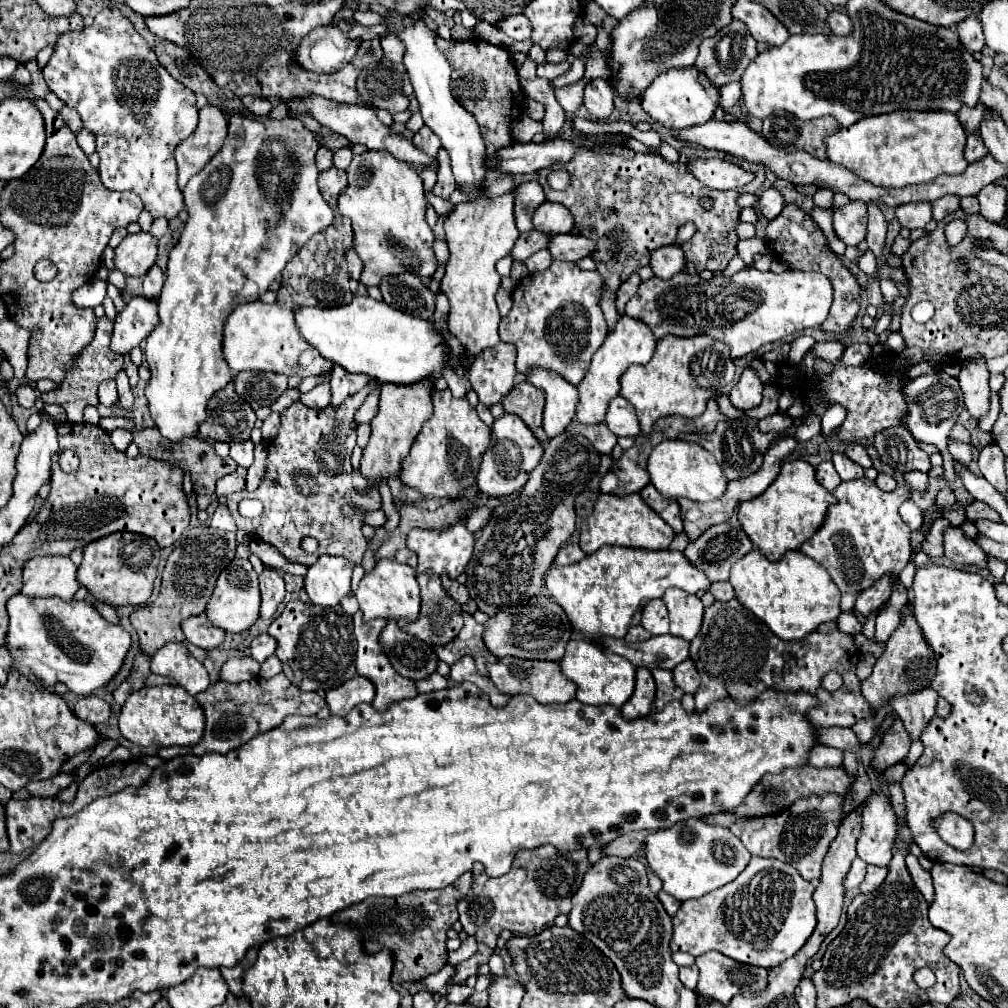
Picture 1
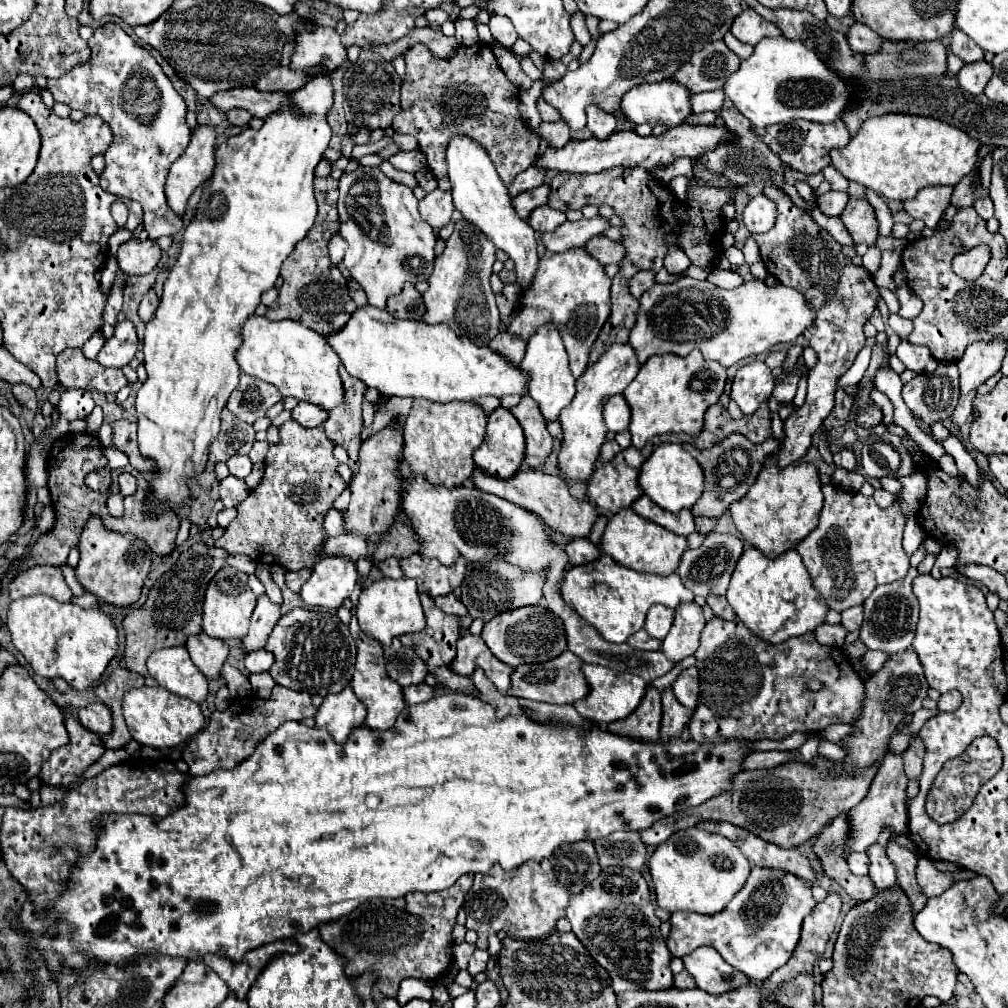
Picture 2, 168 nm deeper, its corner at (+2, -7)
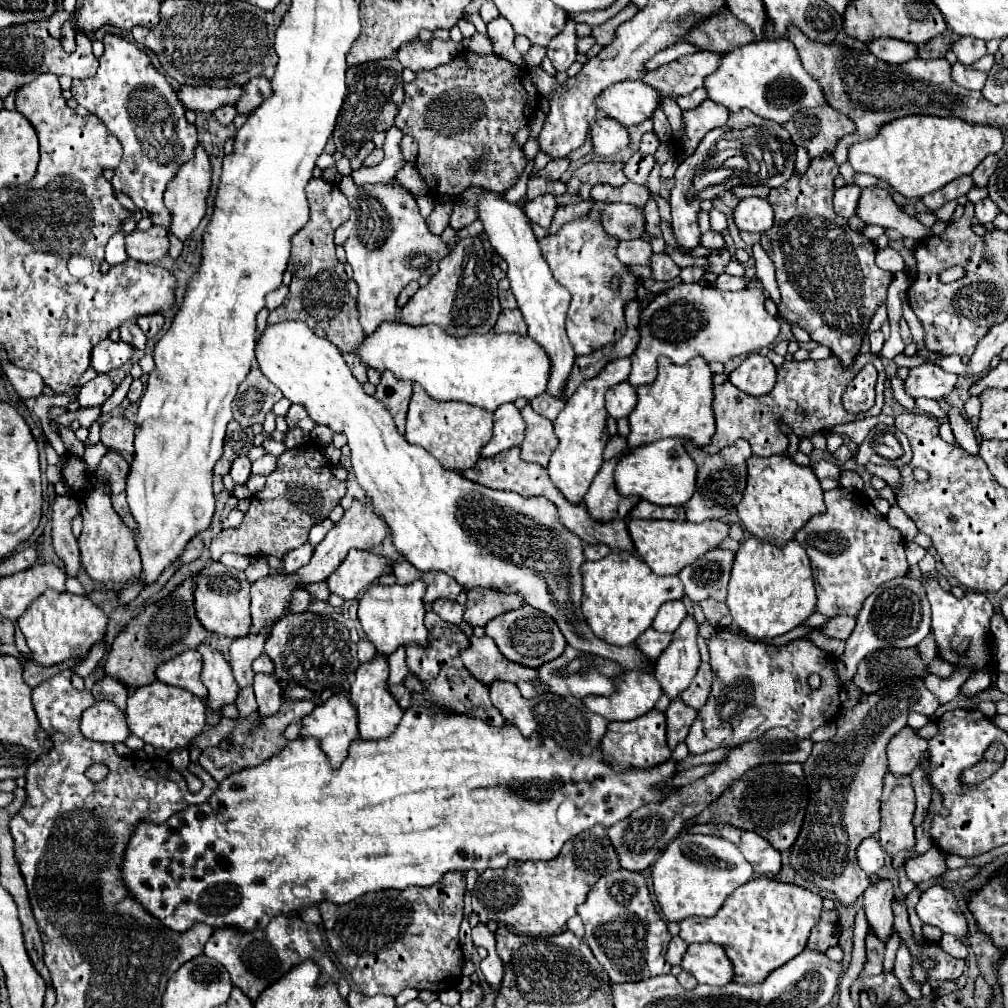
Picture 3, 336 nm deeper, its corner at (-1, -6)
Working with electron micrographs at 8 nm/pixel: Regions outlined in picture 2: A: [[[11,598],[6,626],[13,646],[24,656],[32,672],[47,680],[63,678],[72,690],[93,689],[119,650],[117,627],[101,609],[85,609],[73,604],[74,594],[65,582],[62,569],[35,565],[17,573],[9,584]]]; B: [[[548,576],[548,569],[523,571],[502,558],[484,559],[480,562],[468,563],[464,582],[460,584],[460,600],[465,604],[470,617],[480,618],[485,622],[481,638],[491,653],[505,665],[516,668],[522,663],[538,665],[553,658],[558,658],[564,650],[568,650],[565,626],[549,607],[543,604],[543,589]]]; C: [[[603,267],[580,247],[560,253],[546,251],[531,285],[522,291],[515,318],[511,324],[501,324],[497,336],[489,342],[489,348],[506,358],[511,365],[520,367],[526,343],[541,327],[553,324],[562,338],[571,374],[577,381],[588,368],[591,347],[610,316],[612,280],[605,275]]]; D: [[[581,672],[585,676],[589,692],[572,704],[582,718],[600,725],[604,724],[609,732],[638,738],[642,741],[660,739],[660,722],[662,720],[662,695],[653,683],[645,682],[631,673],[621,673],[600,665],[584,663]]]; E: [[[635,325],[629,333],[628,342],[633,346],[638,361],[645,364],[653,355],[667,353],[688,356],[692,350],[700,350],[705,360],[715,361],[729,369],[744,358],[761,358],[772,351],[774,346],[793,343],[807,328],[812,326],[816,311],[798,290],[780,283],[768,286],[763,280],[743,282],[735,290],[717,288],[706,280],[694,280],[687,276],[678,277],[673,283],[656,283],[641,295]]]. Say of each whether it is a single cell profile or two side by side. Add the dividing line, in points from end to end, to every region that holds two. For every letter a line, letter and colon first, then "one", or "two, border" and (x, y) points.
A: two, border (13, 601), (37, 594), (50, 595), (62, 602), (70, 601)
B: two, border (542, 602), (508, 609), (485, 623)
C: two, border (500, 331), (505, 330), (516, 335), (525, 343)
D: two, border (648, 683), (643, 697), (631, 713), (605, 725)
E: one

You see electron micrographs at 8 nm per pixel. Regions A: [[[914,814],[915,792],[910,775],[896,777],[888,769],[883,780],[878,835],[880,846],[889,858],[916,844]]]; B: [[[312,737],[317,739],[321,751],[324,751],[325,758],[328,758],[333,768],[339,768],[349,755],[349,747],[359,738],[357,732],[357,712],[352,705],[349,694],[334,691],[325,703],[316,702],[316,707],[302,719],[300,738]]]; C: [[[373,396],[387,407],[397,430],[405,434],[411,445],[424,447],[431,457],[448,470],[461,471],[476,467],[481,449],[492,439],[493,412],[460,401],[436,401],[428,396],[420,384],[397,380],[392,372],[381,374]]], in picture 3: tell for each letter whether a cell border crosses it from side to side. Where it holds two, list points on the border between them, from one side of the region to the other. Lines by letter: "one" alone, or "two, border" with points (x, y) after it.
A: one
B: one
C: two, border (413, 384), (404, 421), (405, 433)

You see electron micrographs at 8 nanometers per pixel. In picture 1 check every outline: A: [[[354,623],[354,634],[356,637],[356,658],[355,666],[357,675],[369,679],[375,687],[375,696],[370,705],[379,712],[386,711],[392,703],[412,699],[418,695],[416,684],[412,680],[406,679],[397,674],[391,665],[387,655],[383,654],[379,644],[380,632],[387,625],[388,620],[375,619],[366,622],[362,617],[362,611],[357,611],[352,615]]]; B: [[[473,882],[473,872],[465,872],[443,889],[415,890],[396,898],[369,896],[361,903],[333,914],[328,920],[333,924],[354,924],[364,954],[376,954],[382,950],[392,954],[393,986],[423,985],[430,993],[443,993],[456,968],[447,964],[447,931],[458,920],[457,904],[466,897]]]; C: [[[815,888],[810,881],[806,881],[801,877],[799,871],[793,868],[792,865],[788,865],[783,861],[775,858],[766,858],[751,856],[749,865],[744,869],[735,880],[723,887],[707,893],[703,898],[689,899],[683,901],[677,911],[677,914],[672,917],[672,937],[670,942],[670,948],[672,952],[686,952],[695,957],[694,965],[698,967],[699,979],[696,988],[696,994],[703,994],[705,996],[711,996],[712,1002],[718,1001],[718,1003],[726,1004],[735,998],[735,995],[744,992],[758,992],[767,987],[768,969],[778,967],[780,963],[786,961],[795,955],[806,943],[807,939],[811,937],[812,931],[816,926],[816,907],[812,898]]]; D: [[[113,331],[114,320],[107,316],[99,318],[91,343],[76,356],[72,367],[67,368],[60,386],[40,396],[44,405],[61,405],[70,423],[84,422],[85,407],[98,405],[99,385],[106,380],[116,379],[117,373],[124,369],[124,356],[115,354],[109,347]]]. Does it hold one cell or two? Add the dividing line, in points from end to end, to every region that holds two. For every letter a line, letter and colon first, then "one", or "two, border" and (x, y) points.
A: one
B: two, border (446, 964), (438, 971), (411, 980), (407, 984)
C: two, border (695, 957), (708, 950), (718, 950), (739, 962), (762, 966), (767, 970)
D: one

